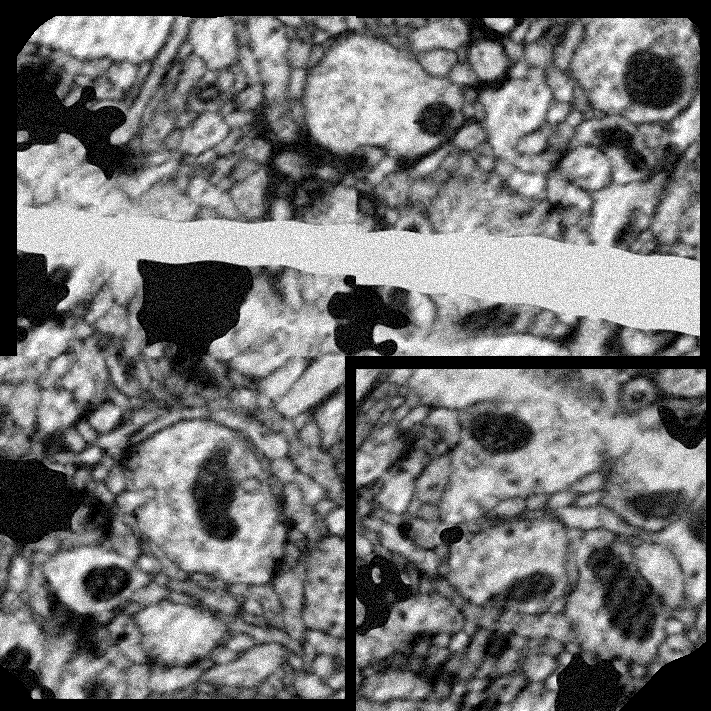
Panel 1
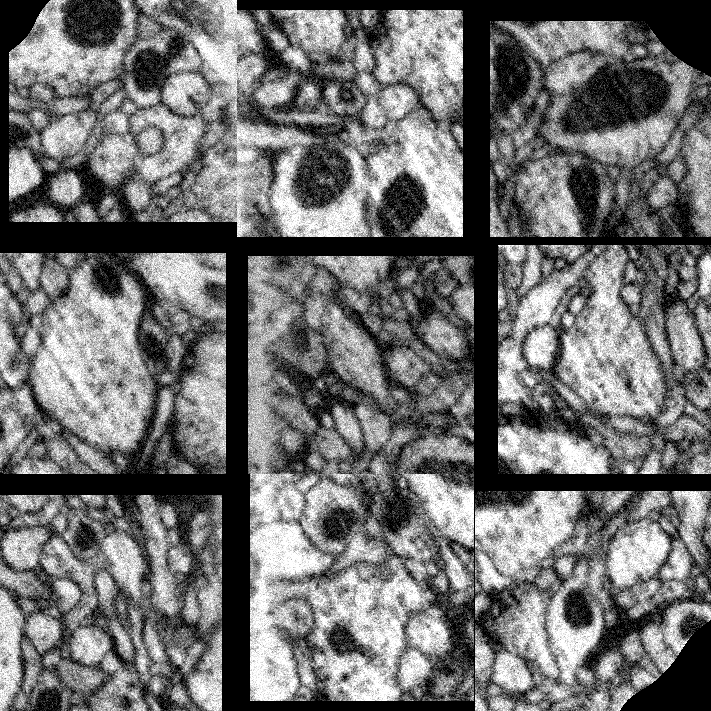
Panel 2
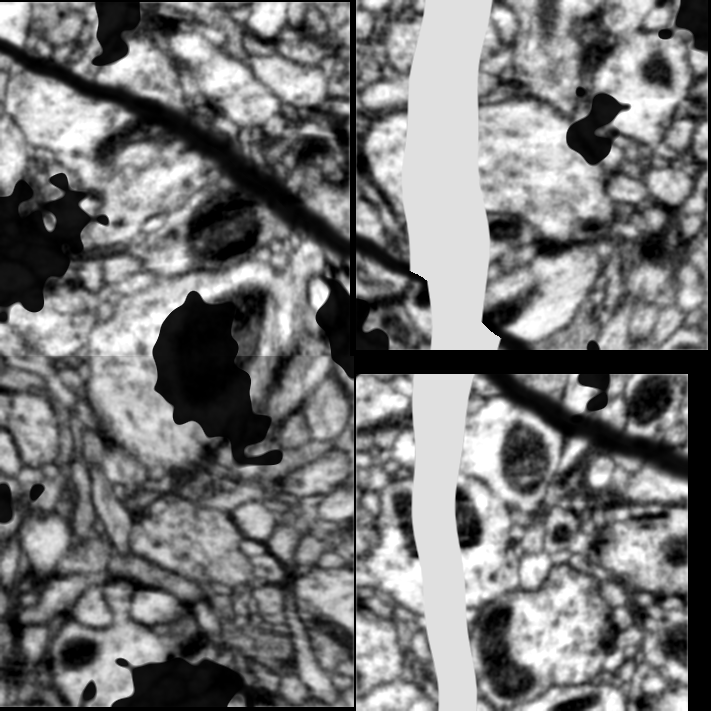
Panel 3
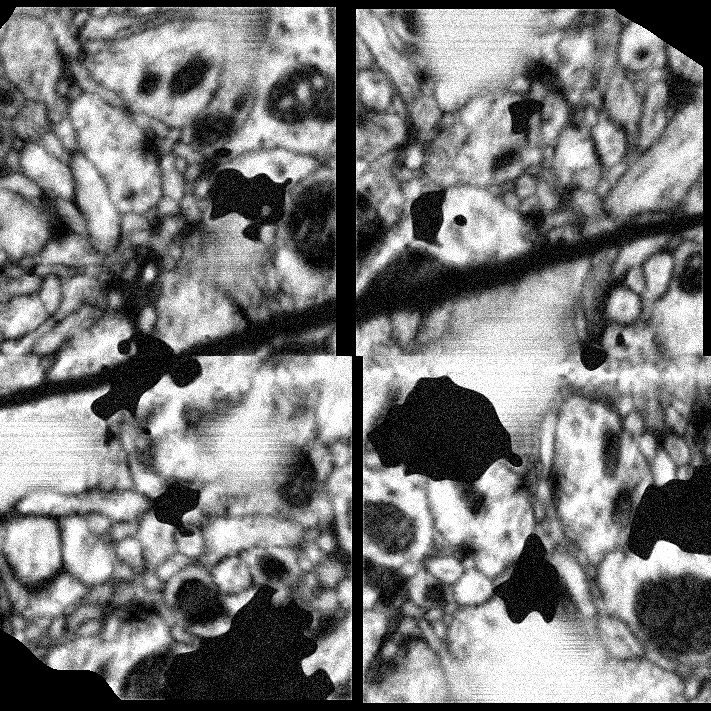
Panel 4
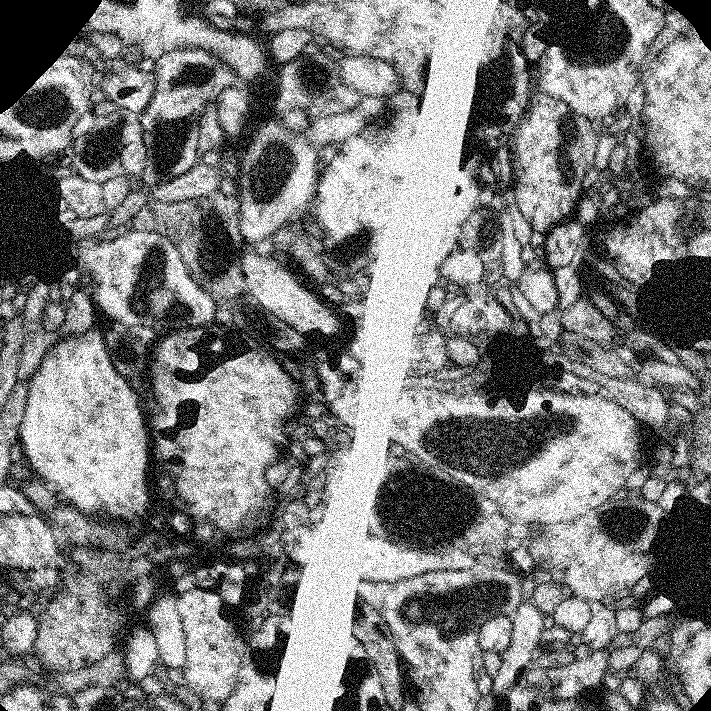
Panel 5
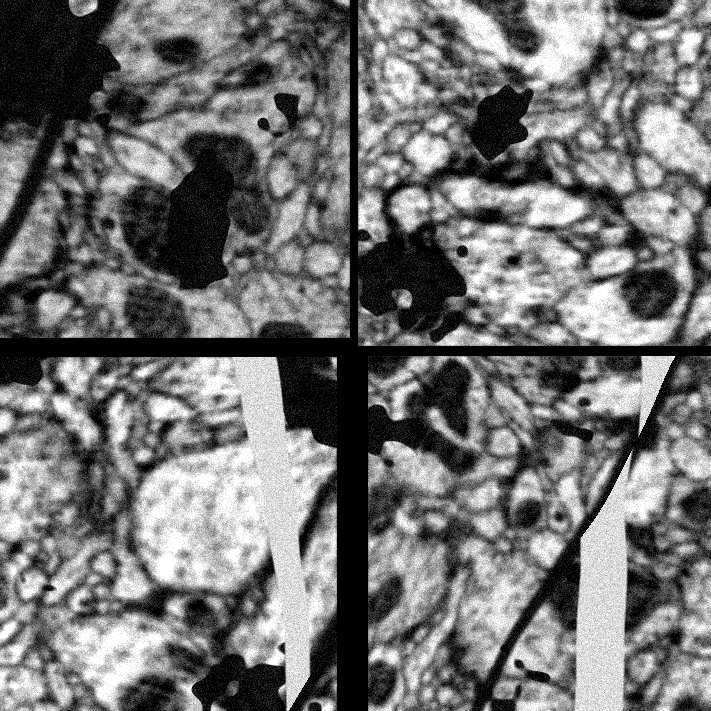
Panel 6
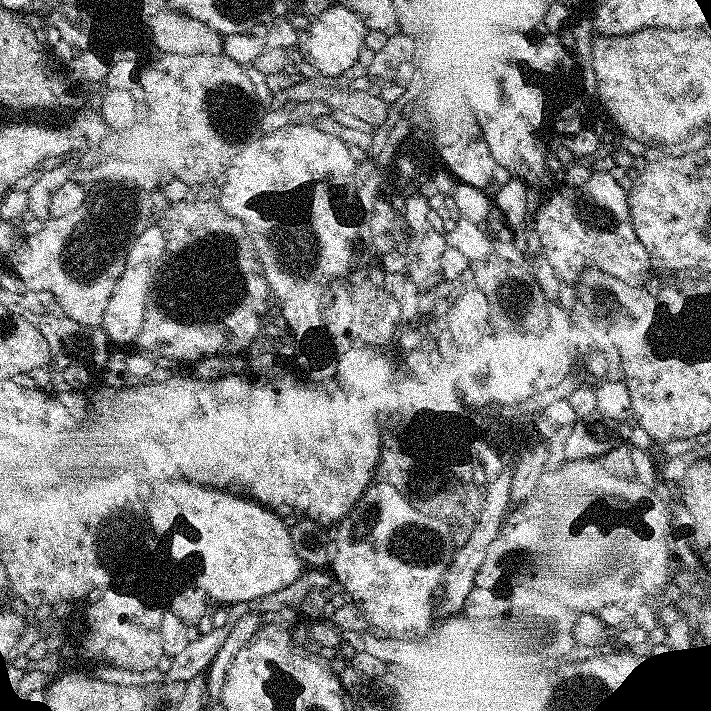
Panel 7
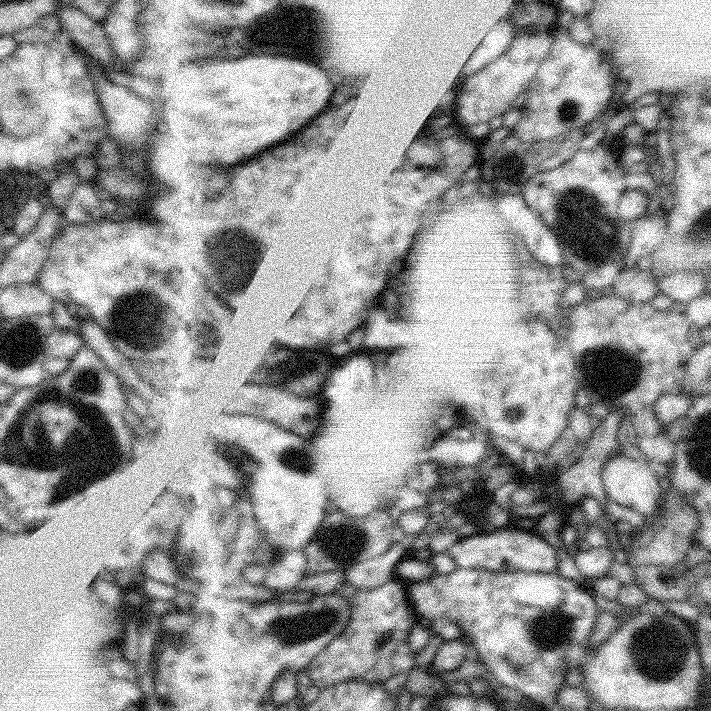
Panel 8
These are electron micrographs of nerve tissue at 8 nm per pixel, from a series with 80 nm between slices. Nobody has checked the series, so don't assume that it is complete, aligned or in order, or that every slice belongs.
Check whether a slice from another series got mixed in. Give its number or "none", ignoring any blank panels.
none

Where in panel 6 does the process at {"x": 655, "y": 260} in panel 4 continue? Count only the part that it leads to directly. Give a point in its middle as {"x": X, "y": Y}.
{"x": 609, "y": 262}

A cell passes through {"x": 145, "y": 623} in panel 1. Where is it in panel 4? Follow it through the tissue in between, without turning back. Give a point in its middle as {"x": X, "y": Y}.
{"x": 574, "y": 160}

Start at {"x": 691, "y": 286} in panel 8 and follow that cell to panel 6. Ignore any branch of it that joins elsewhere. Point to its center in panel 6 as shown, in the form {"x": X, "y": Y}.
{"x": 321, "y": 260}

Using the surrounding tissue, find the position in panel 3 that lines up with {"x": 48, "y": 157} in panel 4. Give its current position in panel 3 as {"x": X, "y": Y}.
{"x": 253, "y": 20}

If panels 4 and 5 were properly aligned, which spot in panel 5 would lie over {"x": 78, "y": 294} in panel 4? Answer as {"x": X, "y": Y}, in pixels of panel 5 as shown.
{"x": 94, "y": 544}

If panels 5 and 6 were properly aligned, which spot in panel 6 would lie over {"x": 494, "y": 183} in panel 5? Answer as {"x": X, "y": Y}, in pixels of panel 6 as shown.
{"x": 682, "y": 539}

